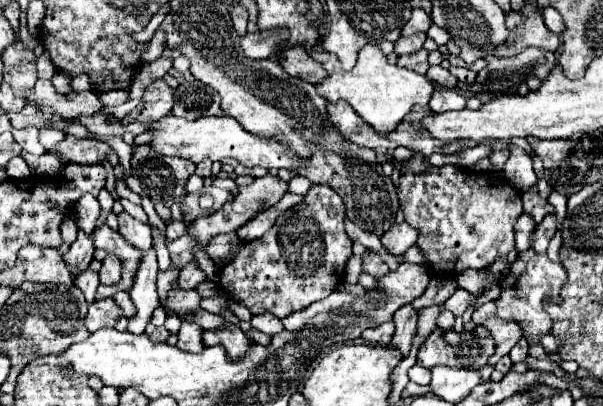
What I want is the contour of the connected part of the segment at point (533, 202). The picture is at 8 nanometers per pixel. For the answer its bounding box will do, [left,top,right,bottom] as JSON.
[522,187,554,223]

